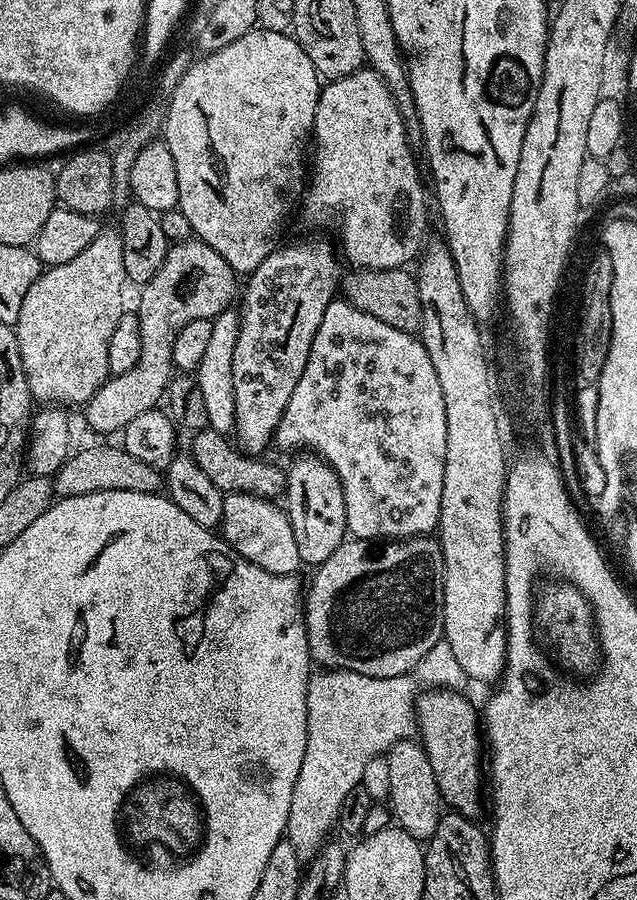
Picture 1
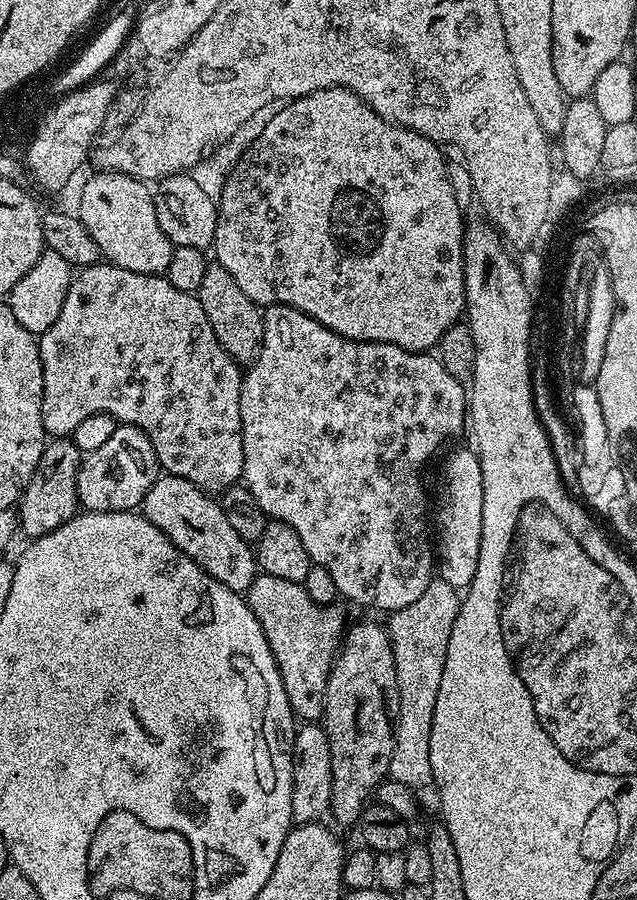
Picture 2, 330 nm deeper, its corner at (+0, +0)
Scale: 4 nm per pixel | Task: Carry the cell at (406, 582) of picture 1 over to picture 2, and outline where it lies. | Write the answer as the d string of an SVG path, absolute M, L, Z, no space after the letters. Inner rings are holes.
M257 574L254 578L246 599L254 618L258 618L258 626L262 626L262 634L266 634L266 642L270 646L270 654L274 654L286 698L293 702L323 701L328 675L346 632L344 616L337 605L314 602L303 584L263 574Z

